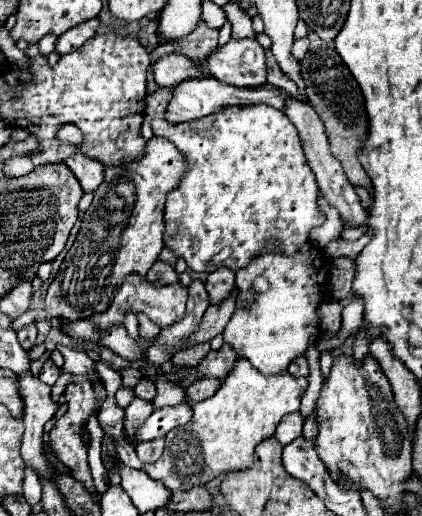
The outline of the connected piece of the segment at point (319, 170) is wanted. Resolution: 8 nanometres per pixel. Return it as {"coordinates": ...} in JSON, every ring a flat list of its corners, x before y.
{"coordinates":[[291,98,291,104,287,104,287,112,289,120,293,122,293,126,297,128,299,132,299,138,303,142,303,150,305,150,305,156,307,156,307,162,317,178,317,184,321,188,321,192,325,194,325,198,329,200,331,206,335,206,341,214,341,218,349,224,359,224,359,226,367,226,367,210,361,206,359,202,359,196,355,194,355,188,353,184,347,180,339,160,329,152,329,142,327,142,327,134,325,134,325,128,323,128,323,122,319,120,319,116,315,114,315,110,309,106,309,104,303,104,303,102,297,102,295,98]]}

